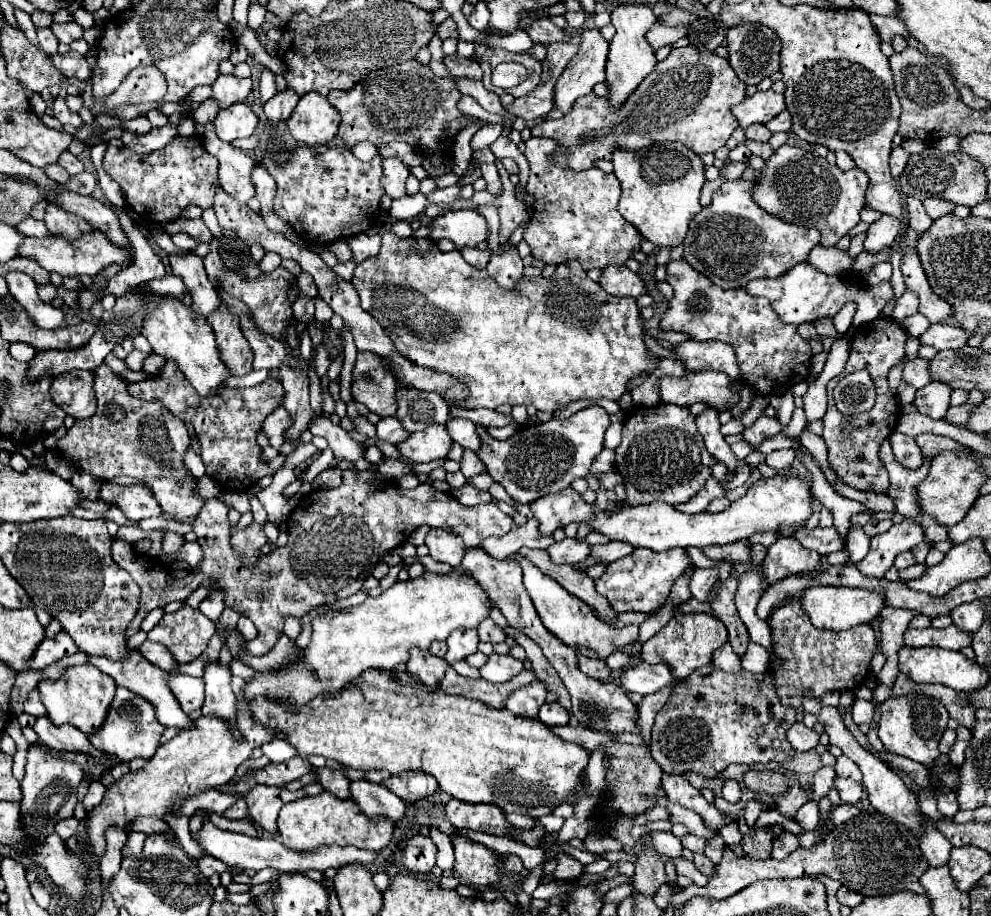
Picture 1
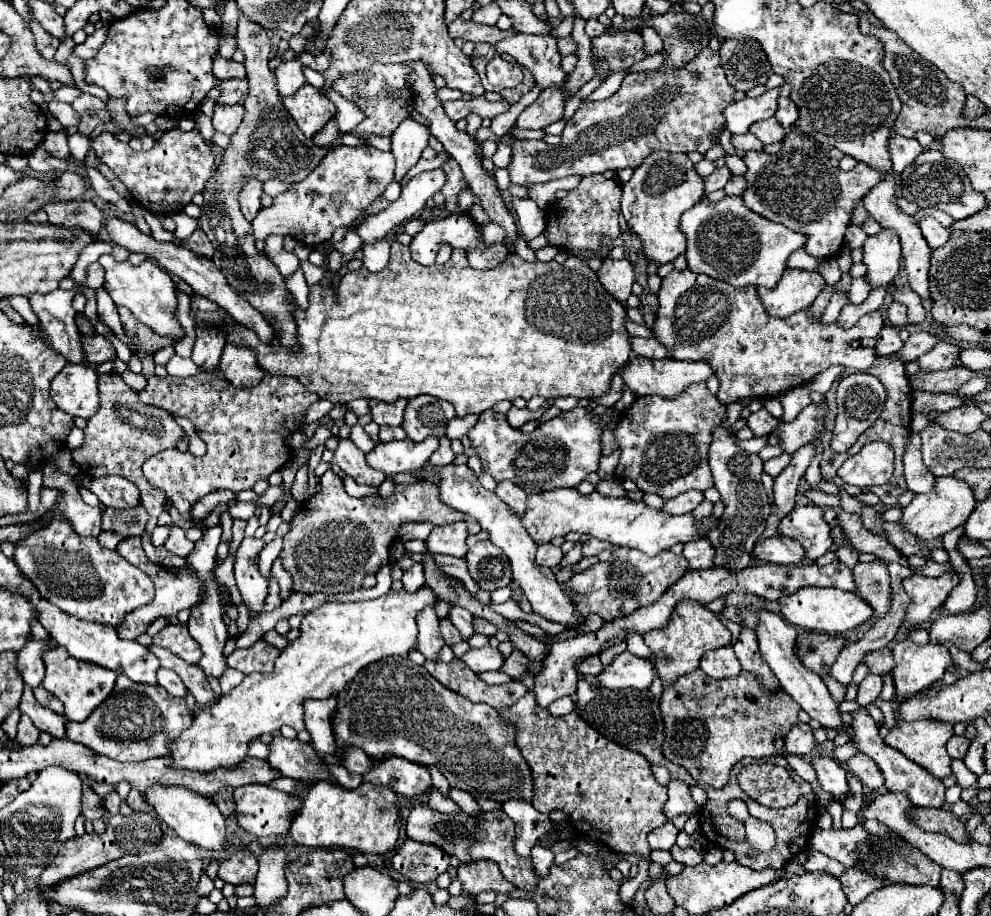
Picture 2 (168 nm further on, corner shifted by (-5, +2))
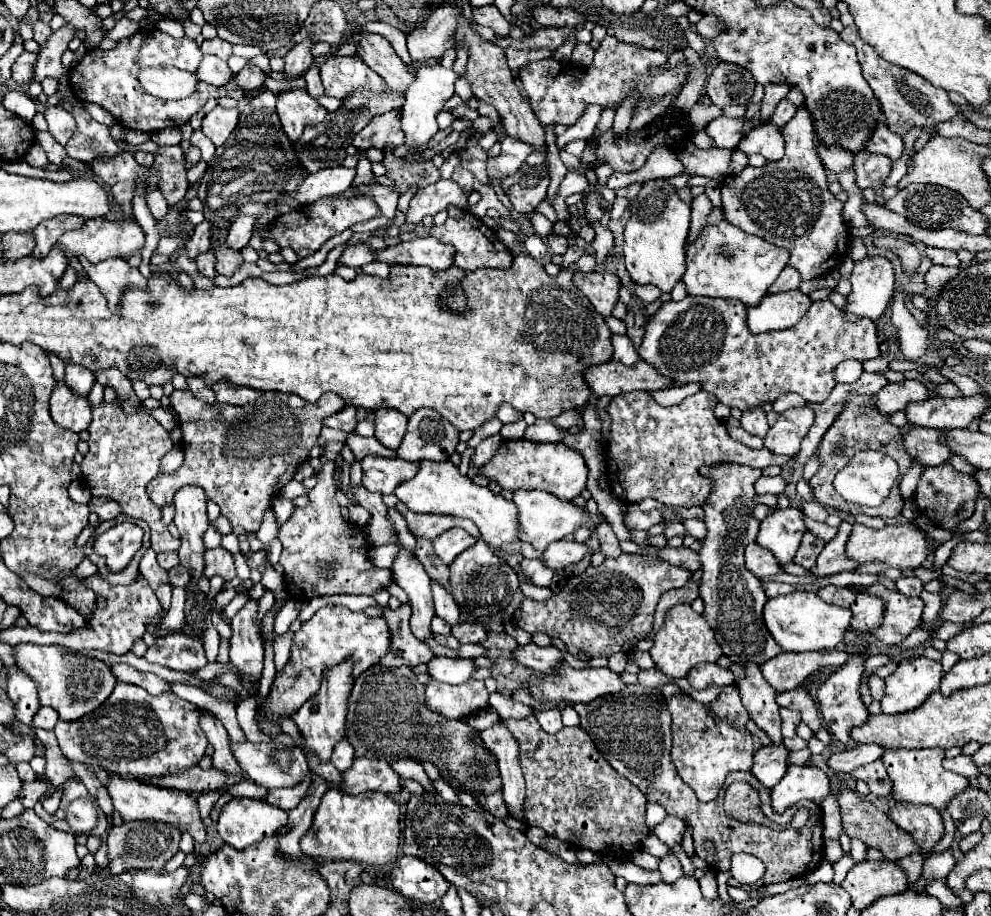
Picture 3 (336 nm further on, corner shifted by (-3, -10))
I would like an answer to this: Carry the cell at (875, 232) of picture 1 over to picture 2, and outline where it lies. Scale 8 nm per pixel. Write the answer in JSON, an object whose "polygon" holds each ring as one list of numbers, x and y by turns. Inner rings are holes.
{"polygon":[[882,229,878,235,872,235,864,241,864,257,862,263,866,265,866,281,870,287,892,285,894,277,898,275,898,261,902,255,900,239,890,229]]}

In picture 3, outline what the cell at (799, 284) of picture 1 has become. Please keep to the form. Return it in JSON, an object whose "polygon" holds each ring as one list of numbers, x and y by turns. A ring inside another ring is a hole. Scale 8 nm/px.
{"polygon":[[798,289,774,293,762,299,762,305,748,309,748,327,752,333,780,331,792,327,812,305,812,299]]}

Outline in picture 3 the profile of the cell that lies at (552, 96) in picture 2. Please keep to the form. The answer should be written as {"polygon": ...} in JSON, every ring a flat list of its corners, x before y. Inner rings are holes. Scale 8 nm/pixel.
{"polygon":[[504,137,502,139,502,153,496,159,488,159,488,173,492,179,500,179,518,171,518,167,526,161,526,157,534,151,534,147,526,141]]}

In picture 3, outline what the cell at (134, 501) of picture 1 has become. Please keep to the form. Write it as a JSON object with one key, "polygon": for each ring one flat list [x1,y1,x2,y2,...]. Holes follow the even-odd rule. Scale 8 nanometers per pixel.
{"polygon":[[92,497,88,507,100,517,100,521,116,519,122,513,122,507,118,505,118,501,112,501,110,497]]}

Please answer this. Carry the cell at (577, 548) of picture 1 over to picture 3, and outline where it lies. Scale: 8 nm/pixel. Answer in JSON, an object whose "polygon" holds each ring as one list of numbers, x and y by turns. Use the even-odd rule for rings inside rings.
{"polygon":[[524,559,522,561,522,571,530,579,530,583,540,585,540,587,550,585,552,577,554,577,554,569,544,565,544,561,540,561,540,559]]}

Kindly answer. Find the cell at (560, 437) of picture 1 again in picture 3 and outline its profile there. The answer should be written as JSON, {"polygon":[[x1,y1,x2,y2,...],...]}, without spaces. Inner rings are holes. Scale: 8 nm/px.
{"polygon":[[510,439,498,447,498,451,490,459,490,463,486,463,480,469,480,475,496,481,502,489,508,489,508,491,540,489,540,491,548,491,560,499,572,501,586,487,588,465,576,449,570,449,560,441,558,443,532,443,526,439,516,439,516,441]]}

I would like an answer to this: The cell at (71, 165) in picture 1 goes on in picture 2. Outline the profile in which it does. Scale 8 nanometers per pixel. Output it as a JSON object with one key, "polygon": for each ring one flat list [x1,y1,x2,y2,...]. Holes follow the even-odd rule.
{"polygon":[[48,133,48,137,44,137,44,141,40,143,40,147,44,151,48,151,56,159,66,159,66,155,70,153,66,137,68,137,66,133]]}

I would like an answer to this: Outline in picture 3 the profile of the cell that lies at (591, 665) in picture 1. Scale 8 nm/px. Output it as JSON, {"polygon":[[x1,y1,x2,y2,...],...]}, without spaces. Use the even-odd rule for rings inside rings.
{"polygon":[[534,643,520,647,514,653,514,659,518,663,534,669,534,671,540,671,540,673,554,673,556,665,564,663,564,657,562,657,562,653,556,647,552,647,552,645,538,647]]}

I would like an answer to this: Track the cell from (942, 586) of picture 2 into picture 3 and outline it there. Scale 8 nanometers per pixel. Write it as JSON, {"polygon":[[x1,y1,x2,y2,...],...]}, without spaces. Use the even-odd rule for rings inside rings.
{"polygon":[[884,585,866,587,866,591,886,601,884,623,872,635,886,645,900,645,922,623,924,601,920,597,906,597,900,591,892,591]]}

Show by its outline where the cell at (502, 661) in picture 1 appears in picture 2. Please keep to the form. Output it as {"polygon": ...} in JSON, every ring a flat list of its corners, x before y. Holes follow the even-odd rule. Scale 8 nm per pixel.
{"polygon":[[486,645,482,649,468,649,462,657,460,657,474,673,482,673,482,671,498,671,504,665,504,657,498,649]]}

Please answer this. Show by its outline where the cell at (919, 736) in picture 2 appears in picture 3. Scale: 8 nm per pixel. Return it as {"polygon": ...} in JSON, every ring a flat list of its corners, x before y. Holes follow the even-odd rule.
{"polygon":[[890,749,890,751,886,751,882,757,882,763,886,765,888,775,894,783,892,795,900,801,932,805,938,811,946,809,948,801,956,793,960,793,968,787,968,779,946,771,940,763,944,759,944,755,946,755,944,749]]}

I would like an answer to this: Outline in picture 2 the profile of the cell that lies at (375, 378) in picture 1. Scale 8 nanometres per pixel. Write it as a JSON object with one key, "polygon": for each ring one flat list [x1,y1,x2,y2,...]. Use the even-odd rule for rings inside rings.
{"polygon":[[398,399,394,403,384,403,384,401,370,401,370,413,372,413,372,421,378,425,402,425,402,417,404,417,404,407,406,407,406,399]]}

